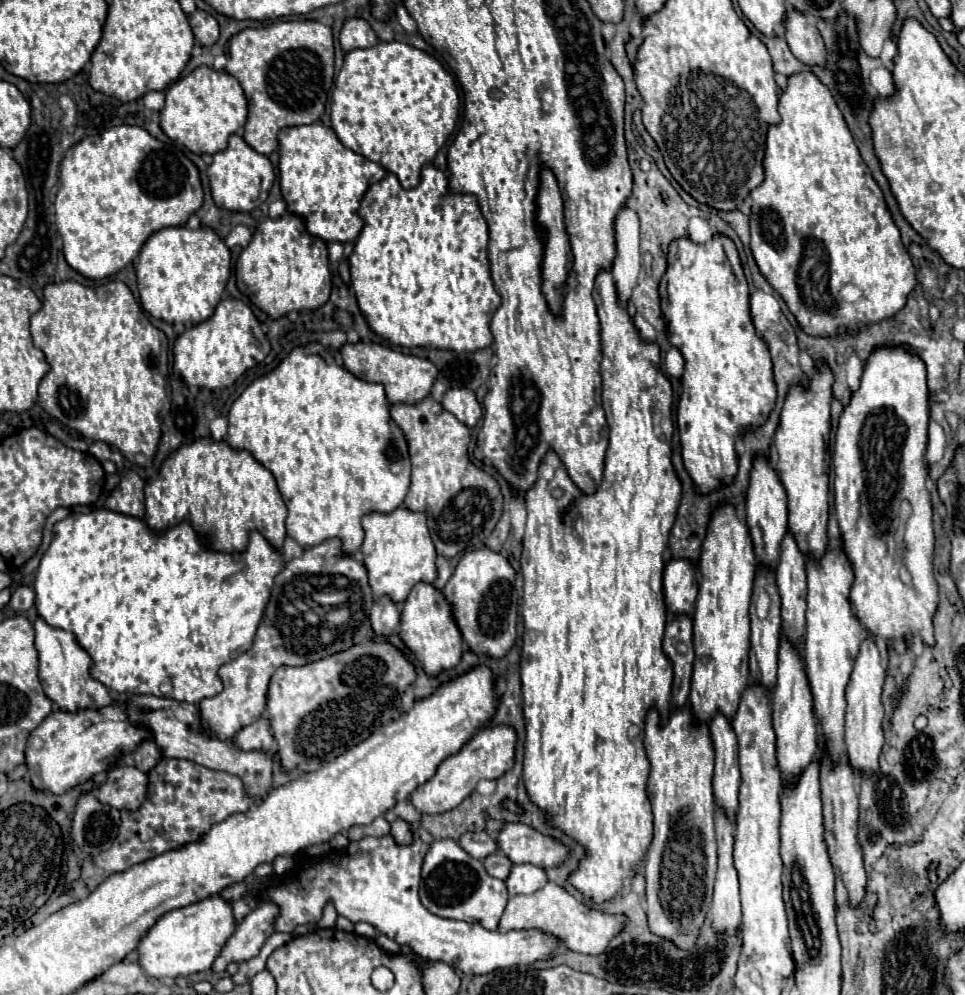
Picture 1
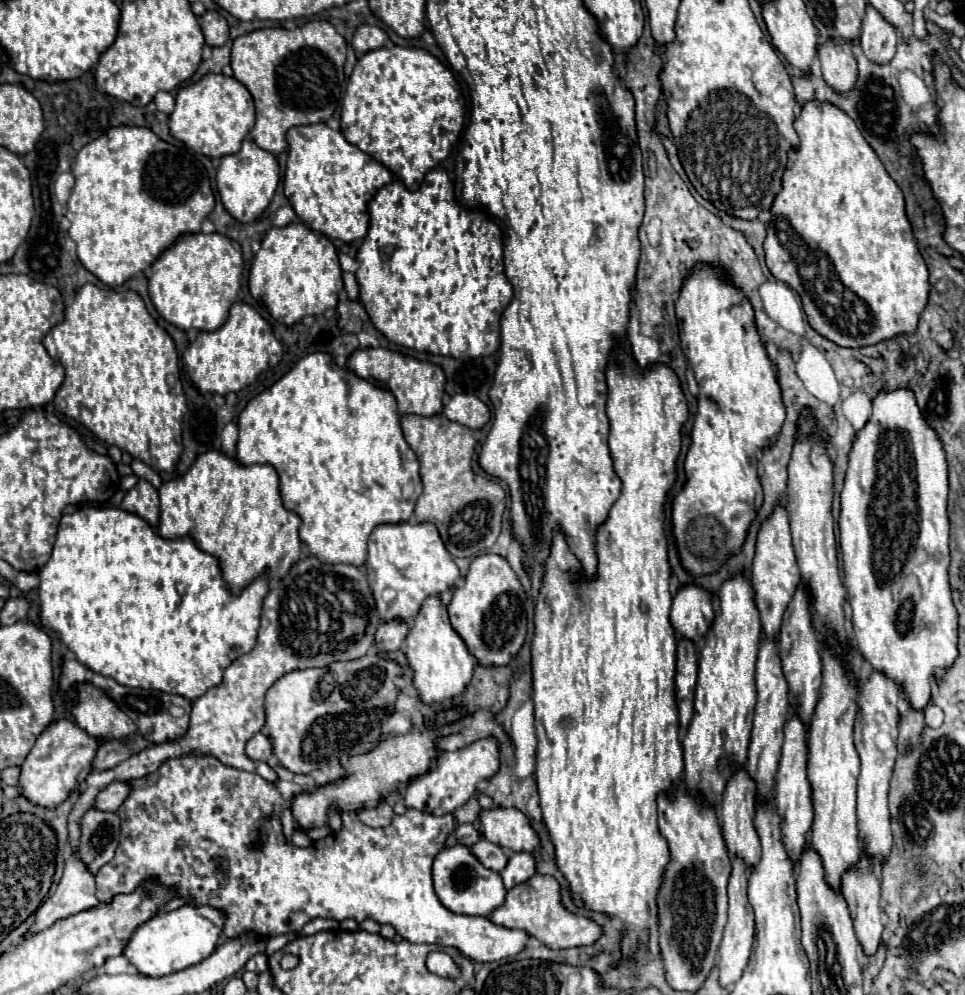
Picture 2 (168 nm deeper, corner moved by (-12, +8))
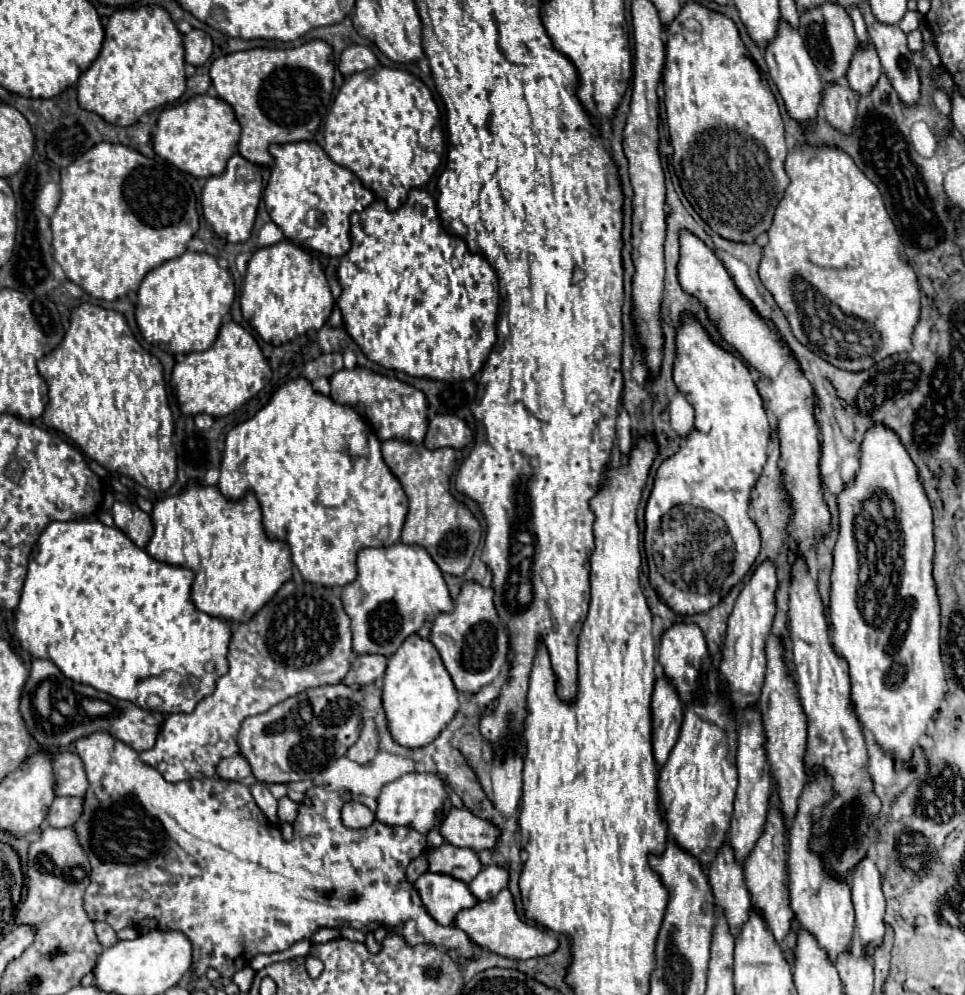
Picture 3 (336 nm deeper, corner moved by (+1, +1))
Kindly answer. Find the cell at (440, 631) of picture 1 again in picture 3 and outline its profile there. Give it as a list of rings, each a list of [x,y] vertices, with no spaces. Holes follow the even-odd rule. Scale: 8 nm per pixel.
[[[411,634],[389,658],[383,678],[383,708],[387,712],[393,740],[407,748],[419,748],[433,742],[453,720],[459,710],[459,690],[431,640]]]

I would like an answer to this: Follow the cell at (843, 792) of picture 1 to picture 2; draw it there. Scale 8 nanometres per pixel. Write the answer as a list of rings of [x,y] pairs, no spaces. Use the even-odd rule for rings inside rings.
[[[864,857],[858,861],[858,867],[854,867],[854,871],[848,871],[842,877],[842,895],[850,907],[850,917],[854,923],[854,931],[856,937],[862,945],[862,951],[866,955],[876,955],[878,947],[880,947],[880,935],[882,935],[882,923],[880,923],[880,879],[878,879],[878,871],[876,871],[876,861],[870,857]]]

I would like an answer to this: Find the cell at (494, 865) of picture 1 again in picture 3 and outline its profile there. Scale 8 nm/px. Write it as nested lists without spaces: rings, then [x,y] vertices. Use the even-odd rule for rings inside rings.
[[[443,844],[441,848],[429,852],[429,870],[453,874],[463,882],[471,882],[483,870],[483,864],[471,848]]]

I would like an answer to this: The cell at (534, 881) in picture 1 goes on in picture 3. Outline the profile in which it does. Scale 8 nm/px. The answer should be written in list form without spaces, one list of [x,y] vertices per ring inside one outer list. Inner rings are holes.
[[[485,866],[481,874],[477,874],[473,882],[469,882],[469,890],[473,890],[477,900],[495,898],[507,886],[509,886],[509,872],[503,866]]]

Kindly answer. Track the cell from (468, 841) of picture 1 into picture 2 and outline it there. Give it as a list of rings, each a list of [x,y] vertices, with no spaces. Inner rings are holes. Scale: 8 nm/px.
[[[464,823],[464,825],[454,827],[454,831],[448,835],[444,847],[454,847],[454,843],[462,843],[462,845],[470,847],[470,845],[476,843],[478,839],[480,839],[478,829],[476,829],[474,825],[470,825],[470,823]]]

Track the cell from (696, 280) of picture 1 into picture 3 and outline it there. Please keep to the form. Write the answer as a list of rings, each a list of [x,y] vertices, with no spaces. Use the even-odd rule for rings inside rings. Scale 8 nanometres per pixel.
[[[681,314],[675,344],[677,356],[673,362],[673,380],[679,392],[695,408],[695,430],[683,440],[683,446],[657,468],[655,484],[645,508],[645,552],[649,562],[649,582],[655,586],[657,594],[661,594],[661,600],[679,614],[697,614],[715,606],[747,574],[759,554],[759,530],[747,510],[749,494],[767,460],[769,418],[745,362],[715,344],[695,316]]]

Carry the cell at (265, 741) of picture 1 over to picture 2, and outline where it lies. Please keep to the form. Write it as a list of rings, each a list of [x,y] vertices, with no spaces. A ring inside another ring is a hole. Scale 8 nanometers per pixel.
[[[256,733],[248,743],[246,743],[246,755],[252,761],[268,761],[272,757],[272,745],[268,735]]]

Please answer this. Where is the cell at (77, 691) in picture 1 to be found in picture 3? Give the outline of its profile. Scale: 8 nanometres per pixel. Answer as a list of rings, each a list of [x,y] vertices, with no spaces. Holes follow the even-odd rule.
[[[109,732],[83,736],[75,740],[75,748],[89,778],[85,810],[75,824],[79,842],[89,850],[91,858],[91,884],[83,896],[87,916],[107,922],[113,930],[135,926],[143,918],[157,918],[161,928],[183,930],[193,942],[195,978],[203,976],[209,966],[217,968],[223,978],[231,978],[253,956],[285,950],[325,926],[349,926],[361,932],[385,928],[389,934],[401,936],[409,946],[431,944],[467,960],[475,960],[483,952],[461,928],[437,924],[423,908],[415,884],[405,878],[411,858],[425,848],[427,836],[409,826],[387,826],[377,820],[365,830],[345,828],[339,810],[351,800],[350,792],[311,786],[305,794],[313,806],[301,806],[294,822],[293,840],[285,842],[277,824],[267,820],[265,828],[265,814],[253,796],[249,800],[249,788],[241,782],[221,778],[167,782],[155,768],[141,762],[137,750]]]

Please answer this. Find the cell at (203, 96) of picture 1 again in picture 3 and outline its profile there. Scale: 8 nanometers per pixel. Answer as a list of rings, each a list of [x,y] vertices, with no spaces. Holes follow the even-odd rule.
[[[197,94],[187,102],[165,108],[159,114],[153,148],[161,158],[169,160],[179,170],[197,178],[209,178],[225,170],[227,160],[237,152],[239,134],[241,126],[231,104],[209,94]]]

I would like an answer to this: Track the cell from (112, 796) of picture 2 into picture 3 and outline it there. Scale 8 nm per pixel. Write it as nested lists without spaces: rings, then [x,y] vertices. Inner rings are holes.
[[[55,798],[47,816],[47,822],[57,828],[75,826],[75,822],[83,814],[83,798]]]

